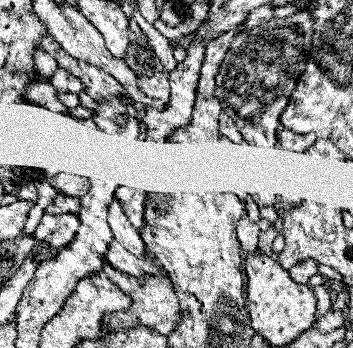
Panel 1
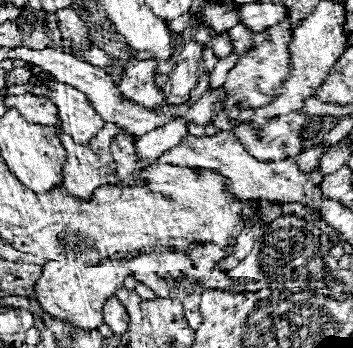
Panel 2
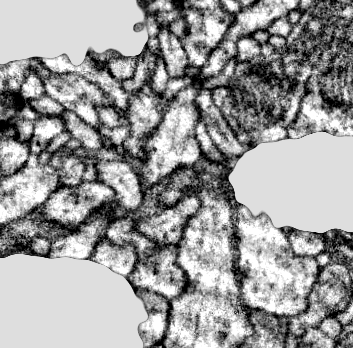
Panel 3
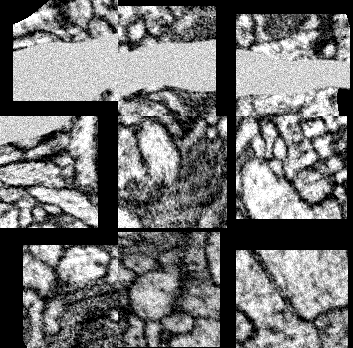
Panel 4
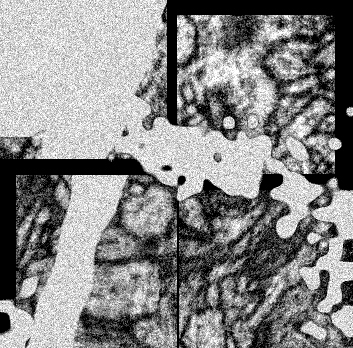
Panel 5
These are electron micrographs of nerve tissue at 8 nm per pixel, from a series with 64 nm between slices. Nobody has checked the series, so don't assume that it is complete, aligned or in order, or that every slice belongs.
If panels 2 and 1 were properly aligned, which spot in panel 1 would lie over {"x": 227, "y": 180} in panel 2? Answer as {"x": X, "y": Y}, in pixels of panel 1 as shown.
{"x": 181, "y": 135}

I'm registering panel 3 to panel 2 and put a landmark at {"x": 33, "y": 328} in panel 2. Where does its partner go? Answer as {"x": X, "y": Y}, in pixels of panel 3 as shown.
{"x": 320, "y": 328}

